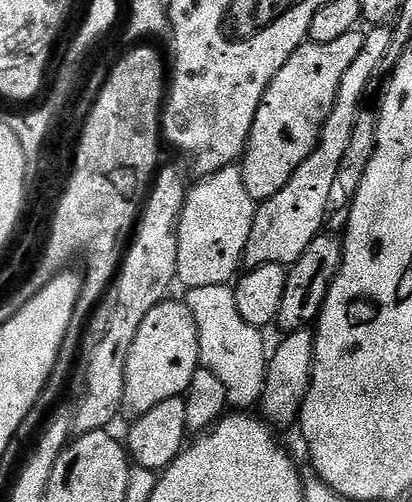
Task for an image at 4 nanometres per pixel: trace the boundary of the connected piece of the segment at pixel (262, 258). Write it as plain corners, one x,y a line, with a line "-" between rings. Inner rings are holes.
374,25
365,32
366,40
356,56
356,61
348,65
344,77
340,77
340,89
336,93
336,101
332,105
332,113
322,126
314,152
292,173
292,177
278,193
270,199
263,199
257,204
252,233
248,233
248,245
244,256
247,268
259,267
268,263
289,265
295,263
312,245
318,235
323,234
322,222
326,219
326,210
330,207
330,194
336,190
336,169
340,169
340,161
348,150
348,141
352,137
352,125
356,125
358,111
367,98
368,81
372,81
372,72
394,36
394,28
390,25

